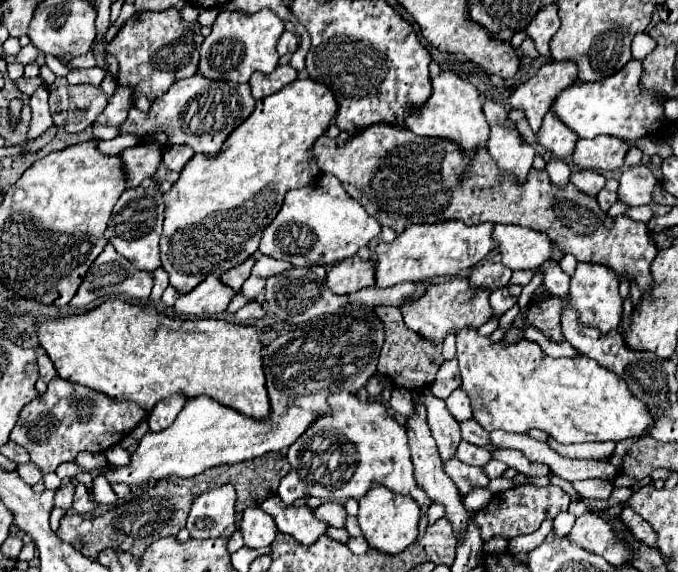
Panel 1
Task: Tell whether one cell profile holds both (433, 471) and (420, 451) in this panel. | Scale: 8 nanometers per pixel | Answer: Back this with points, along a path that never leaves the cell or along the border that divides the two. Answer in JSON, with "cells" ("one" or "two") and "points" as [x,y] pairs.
{"cells":"one","points":[[426,461]]}

